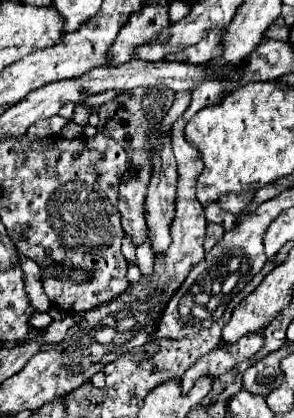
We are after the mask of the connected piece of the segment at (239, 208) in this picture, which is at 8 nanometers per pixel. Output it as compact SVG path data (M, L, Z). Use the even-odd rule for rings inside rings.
M243 191L243 193L237 193L237 195L235 195L235 193L223 195L221 201L219 201L219 205L221 205L225 211L229 211L229 213L239 215L239 213L243 213L245 207L253 201L253 195L255 195L255 191Z

